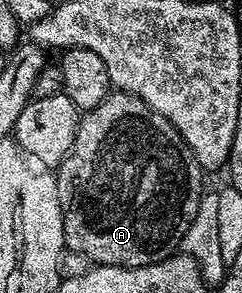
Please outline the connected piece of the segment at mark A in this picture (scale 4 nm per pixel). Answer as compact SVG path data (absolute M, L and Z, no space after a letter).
M110 93L109 97L103 99L98 106L86 110L80 115L75 140L71 144L69 155L61 161L61 165L55 174L57 191L61 193L61 205L65 212L63 224L65 225L66 247L74 254L87 256L90 264L98 266L150 266L156 262L161 262L164 258L170 257L182 245L185 233L189 230L193 217L197 215L197 209L201 207L203 193L201 174L203 175L202 167L197 165L197 161L194 160L192 154L183 153L182 143L168 121L153 113L153 110L144 100L136 98L133 94Z

